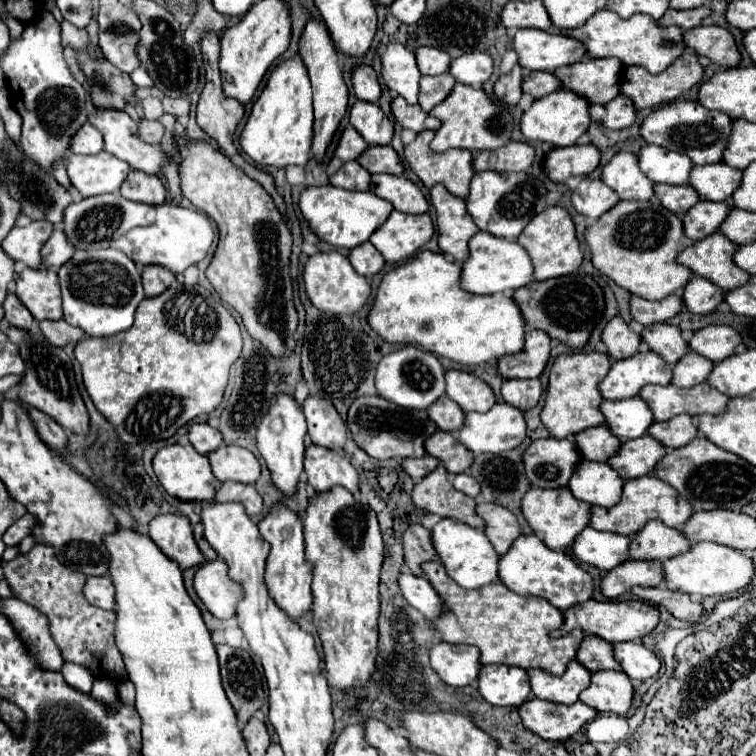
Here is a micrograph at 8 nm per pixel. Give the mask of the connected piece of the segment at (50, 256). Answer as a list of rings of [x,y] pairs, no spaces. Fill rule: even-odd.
[[[55,227],[53,235],[49,237],[49,241],[43,247],[43,265],[59,269],[67,259],[73,257],[73,253],[75,253],[75,245],[71,245],[71,241],[67,241],[67,237],[63,237],[61,227]]]

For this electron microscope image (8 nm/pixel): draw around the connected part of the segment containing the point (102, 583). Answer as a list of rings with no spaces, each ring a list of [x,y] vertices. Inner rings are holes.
[[[89,577],[83,593],[91,605],[99,609],[115,609],[115,587],[109,577]]]

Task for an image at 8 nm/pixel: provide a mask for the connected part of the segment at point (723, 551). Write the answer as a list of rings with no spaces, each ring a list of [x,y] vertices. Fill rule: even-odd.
[[[695,543],[691,551],[671,557],[663,563],[665,569],[665,585],[671,591],[681,591],[689,595],[735,595],[741,589],[747,589],[755,577],[753,561],[737,549],[719,545],[719,543]]]

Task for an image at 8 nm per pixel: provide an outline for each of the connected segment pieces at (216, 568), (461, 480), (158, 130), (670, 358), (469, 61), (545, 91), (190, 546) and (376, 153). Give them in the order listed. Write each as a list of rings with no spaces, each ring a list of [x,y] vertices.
[[[223,559],[203,563],[195,573],[193,587],[217,619],[233,617],[237,603],[243,599],[243,589],[237,581],[227,577],[227,563]]]
[[[469,473],[453,475],[453,485],[455,485],[459,491],[463,491],[463,493],[475,497],[475,499],[479,497],[479,483],[477,483]]]
[[[143,119],[139,123],[139,135],[143,137],[143,141],[147,143],[161,143],[163,135],[165,135],[165,127],[159,123],[159,121],[149,121],[149,119]]]
[[[655,323],[645,327],[641,337],[647,343],[647,347],[659,353],[667,363],[679,361],[689,351],[687,341],[681,337],[681,329],[667,323]]]
[[[471,51],[451,61],[449,73],[457,79],[457,83],[465,83],[471,87],[483,87],[483,83],[493,73],[493,59],[487,53]]]
[[[547,71],[523,73],[523,93],[533,95],[535,99],[541,99],[557,89],[561,89],[561,81],[555,77],[555,73],[547,73]]]
[[[157,515],[149,523],[149,537],[171,561],[179,565],[181,571],[201,565],[205,561],[193,539],[191,523],[185,515]]]
[[[371,145],[359,159],[357,159],[371,175],[375,173],[389,173],[389,175],[403,175],[405,167],[391,145]]]

